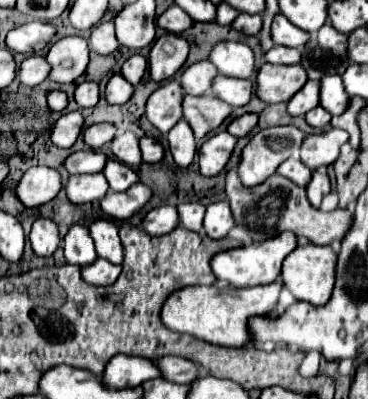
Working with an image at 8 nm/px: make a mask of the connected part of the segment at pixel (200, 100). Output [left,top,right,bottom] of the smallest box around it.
[184,95,234,139]

